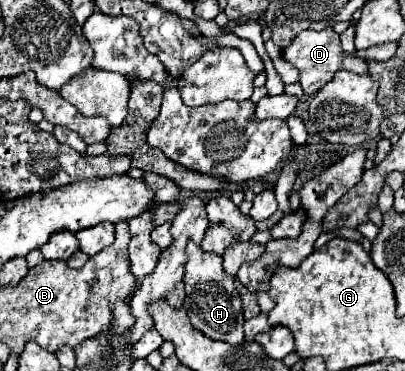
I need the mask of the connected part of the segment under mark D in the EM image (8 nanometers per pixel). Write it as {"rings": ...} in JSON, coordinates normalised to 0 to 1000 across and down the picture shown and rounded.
{"rings":[[[800,75],[790,86],[780,86],[780,81],[741,86],[721,108],[716,129],[696,135],[696,156],[706,167],[716,167],[726,183],[736,183],[736,194],[741,194],[741,232],[746,232],[751,253],[775,253],[780,243],[790,243],[805,221],[820,216],[825,194],[835,194],[835,189],[864,189],[864,194],[884,194],[884,199],[909,199],[904,162],[849,151],[844,129],[840,129],[840,102],[835,102],[835,92],[820,75]]]}

